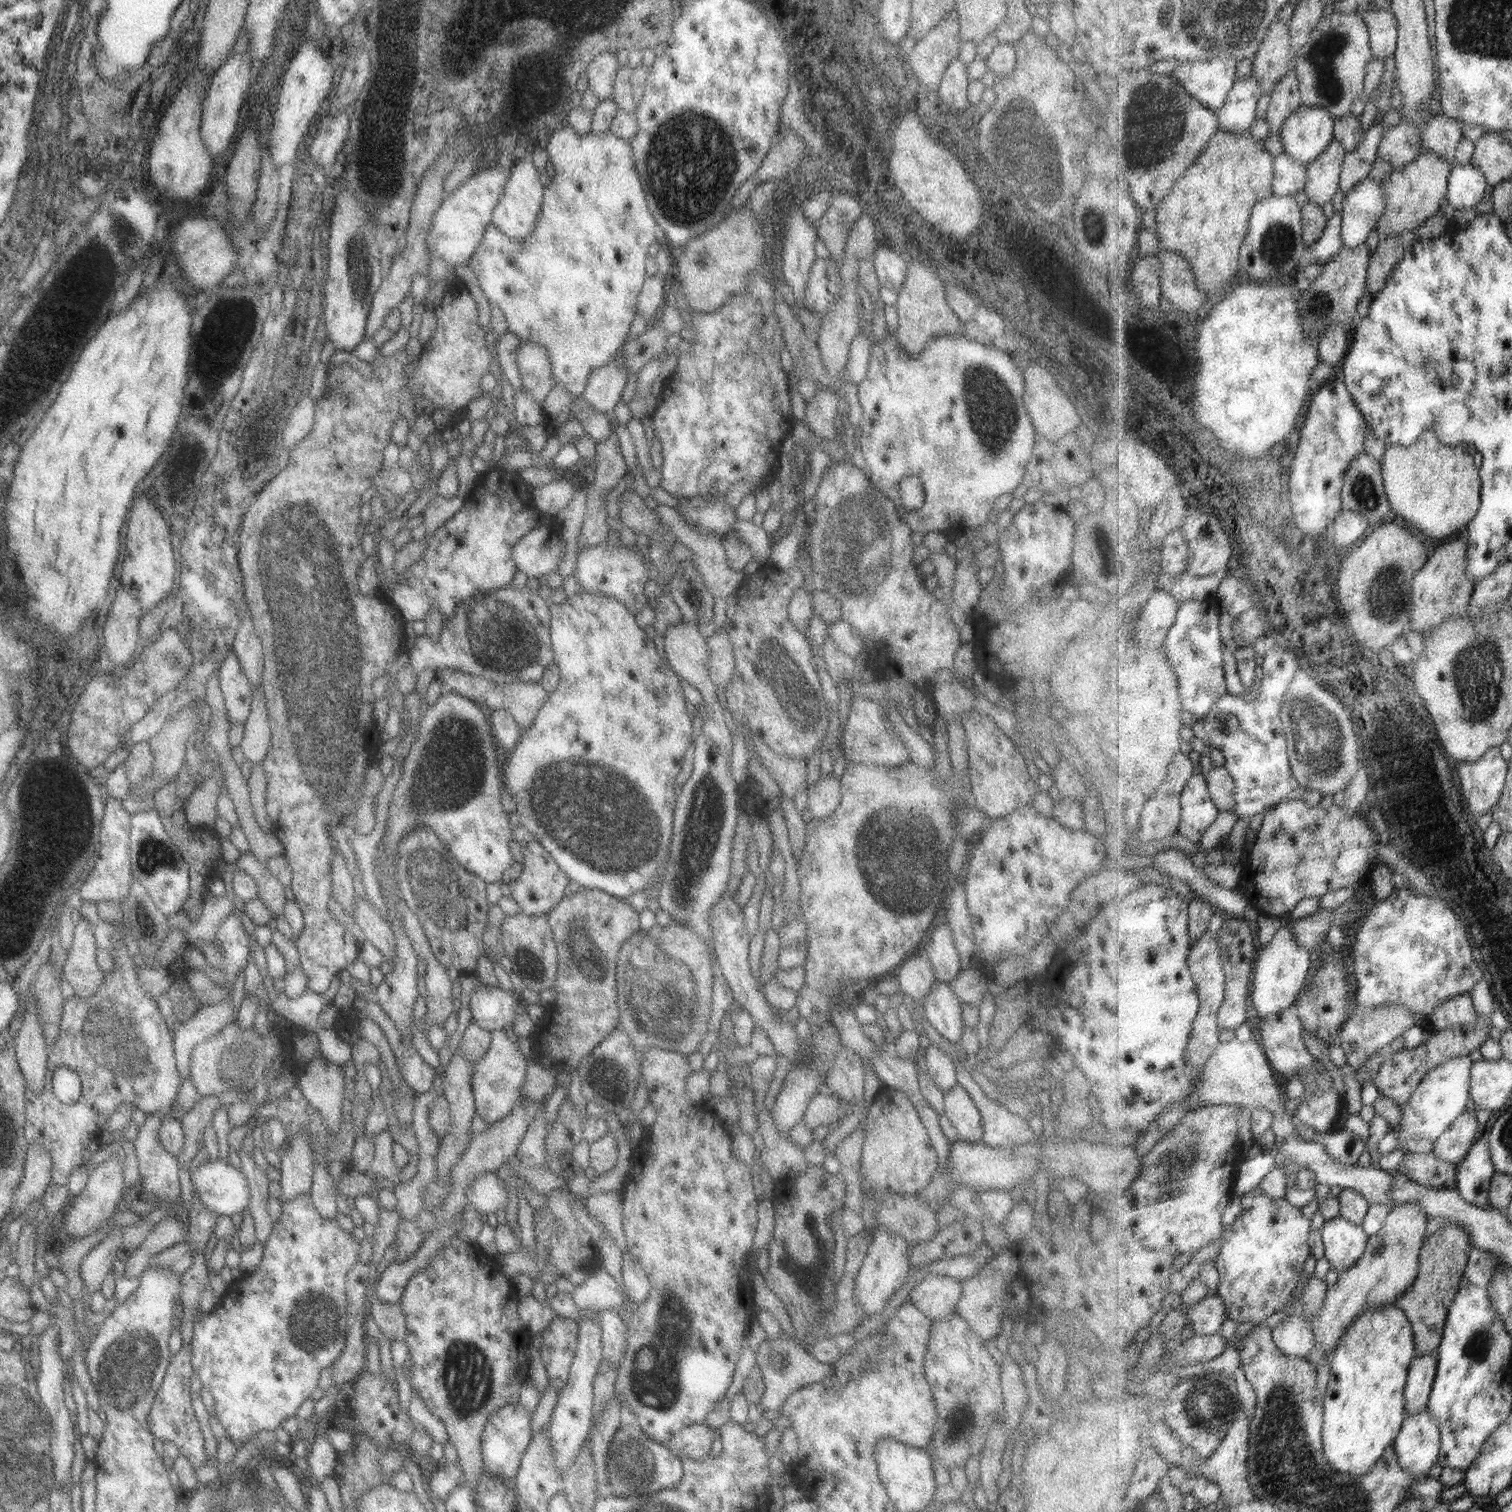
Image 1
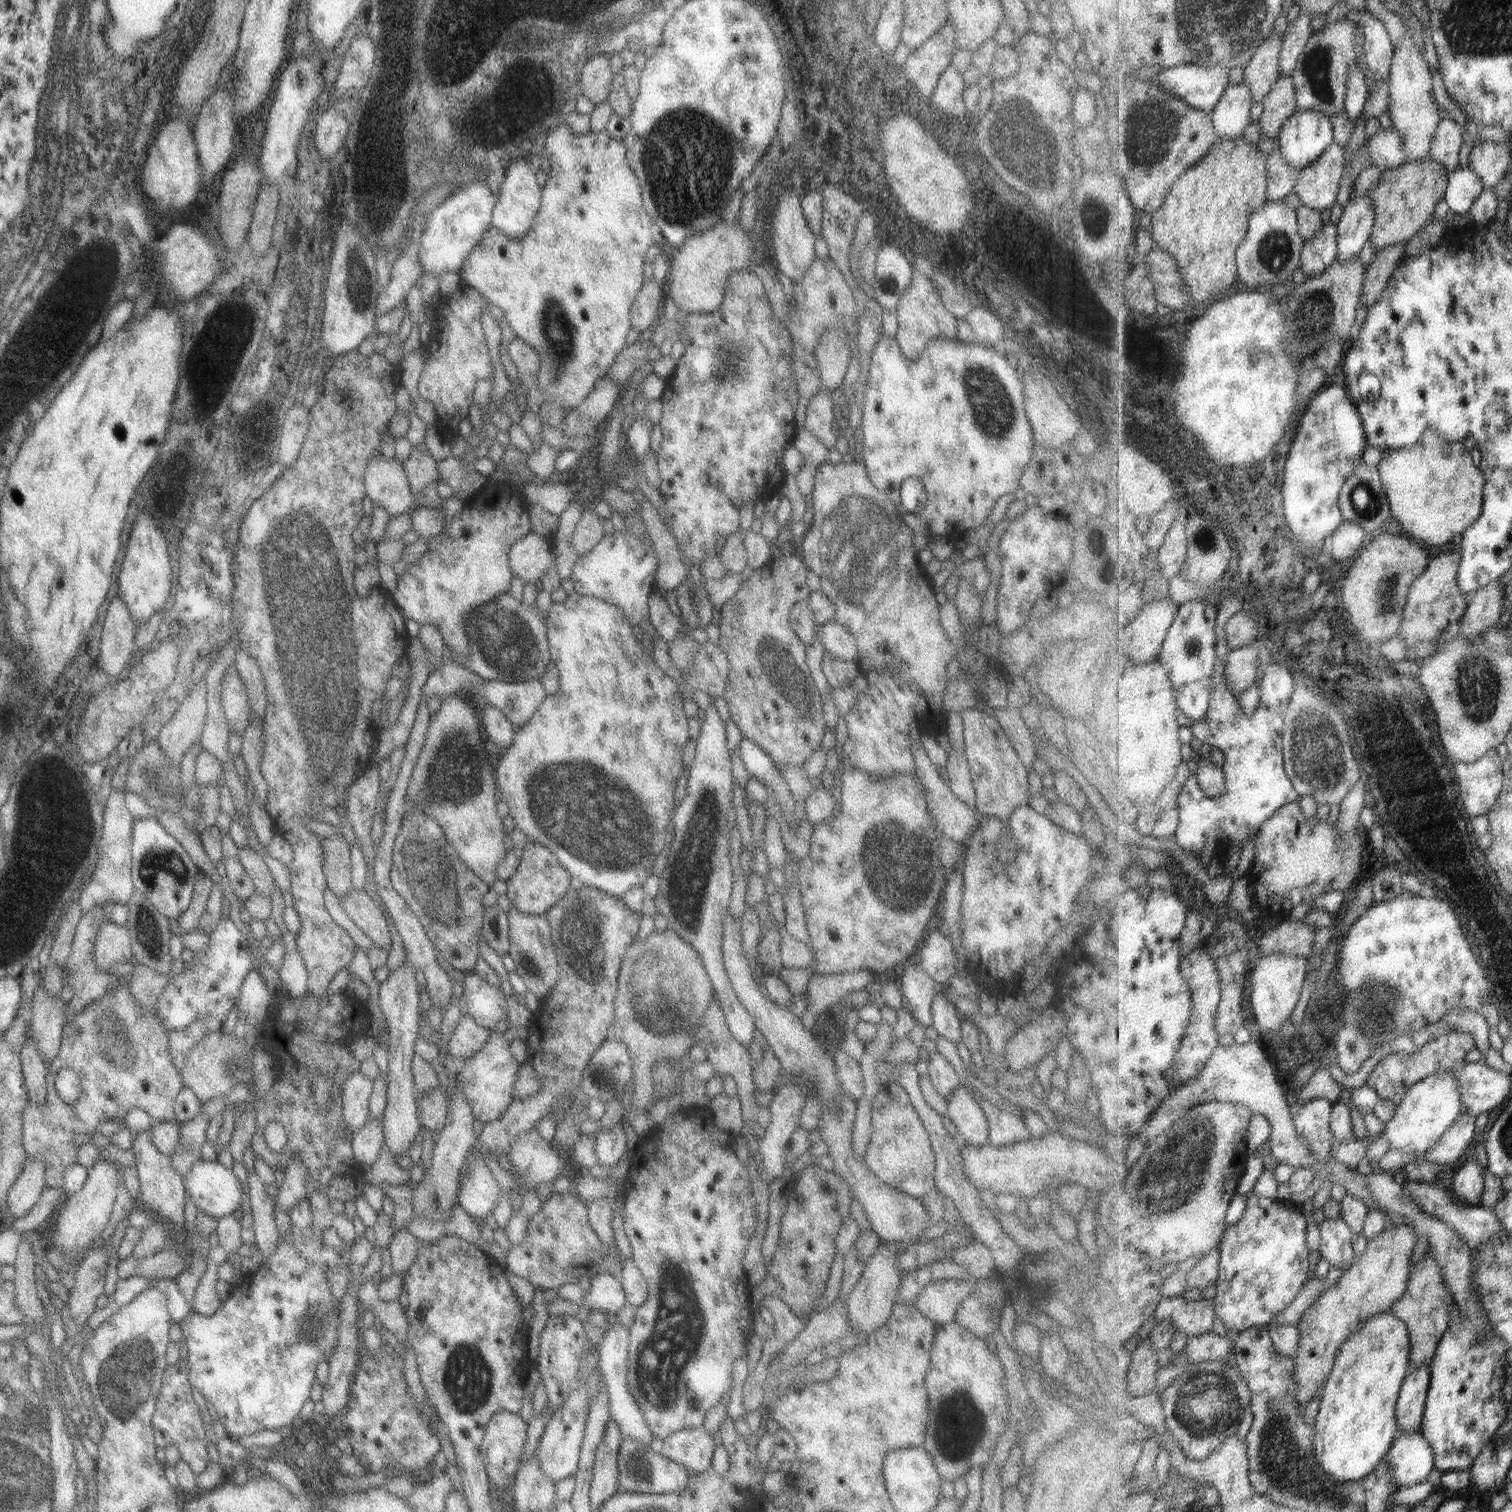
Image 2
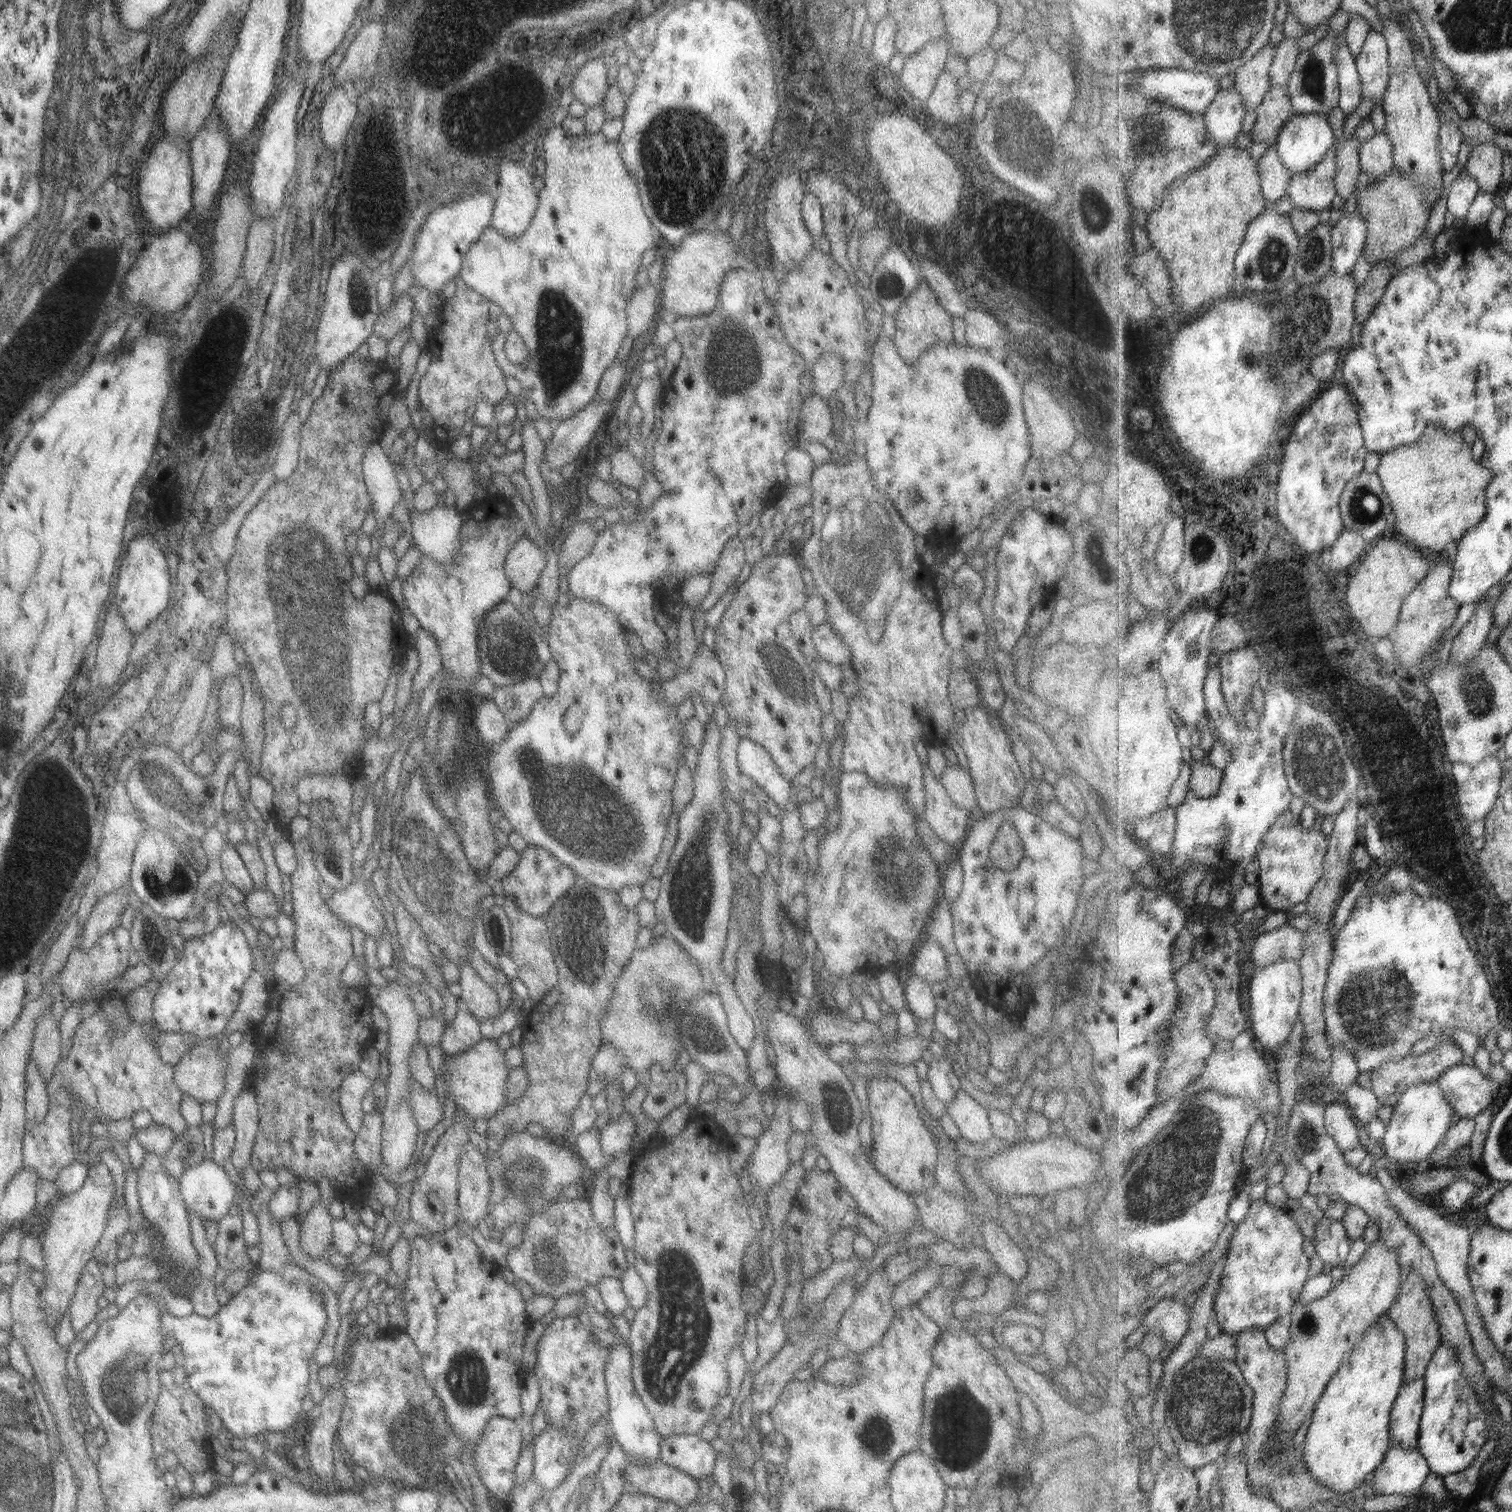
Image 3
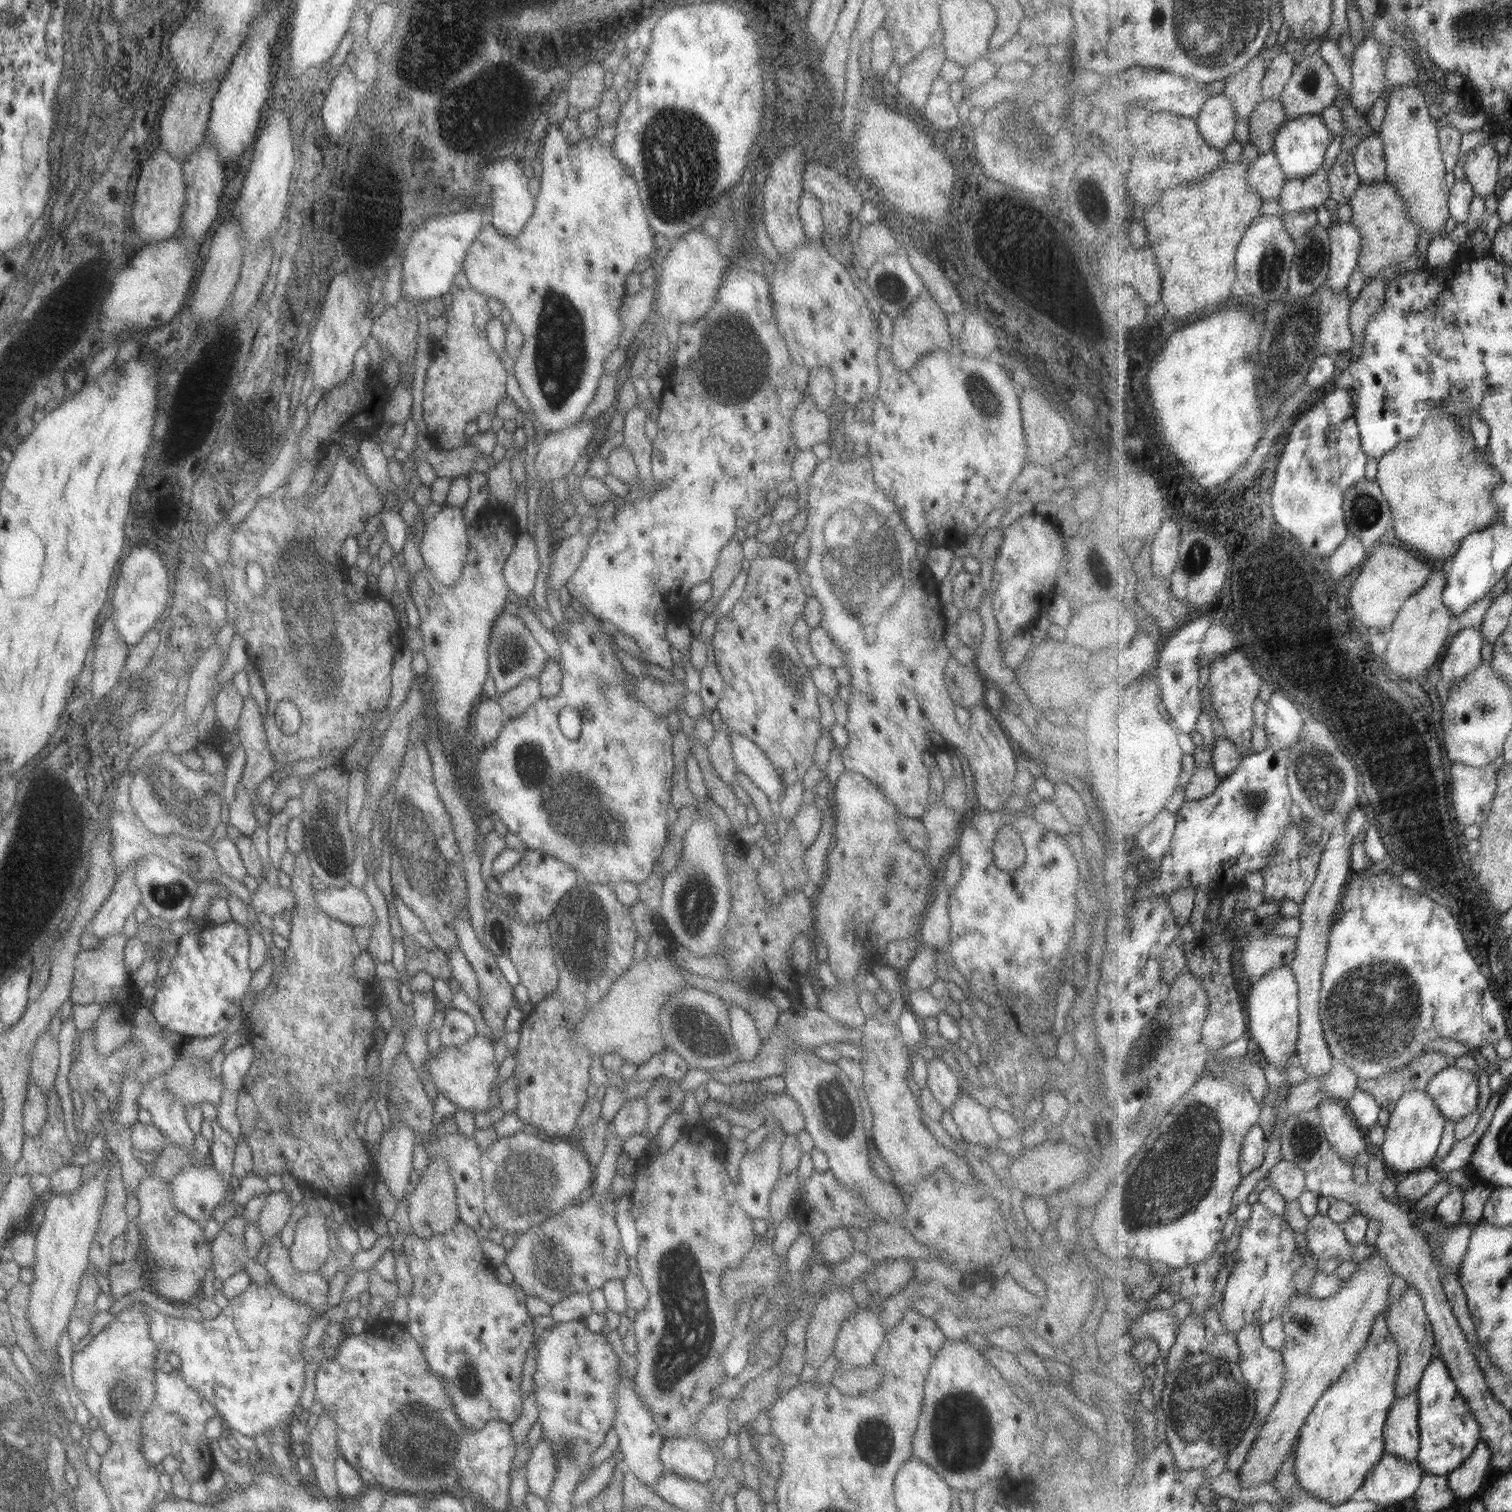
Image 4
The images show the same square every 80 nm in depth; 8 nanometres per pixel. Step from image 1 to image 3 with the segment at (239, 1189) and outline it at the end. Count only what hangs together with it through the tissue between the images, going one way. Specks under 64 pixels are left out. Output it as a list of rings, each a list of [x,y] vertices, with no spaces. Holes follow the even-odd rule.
[[[204,1158],[198,1164],[183,1169],[176,1179],[185,1210],[193,1212],[199,1219],[217,1221],[235,1206],[235,1186],[211,1159]]]

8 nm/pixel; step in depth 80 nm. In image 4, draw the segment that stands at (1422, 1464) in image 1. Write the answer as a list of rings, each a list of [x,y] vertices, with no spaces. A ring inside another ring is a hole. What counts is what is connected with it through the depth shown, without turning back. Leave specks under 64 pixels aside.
[[[1385,1453],[1381,1462],[1367,1473],[1362,1486],[1365,1500],[1381,1506],[1407,1500],[1414,1496],[1425,1474],[1418,1462]]]

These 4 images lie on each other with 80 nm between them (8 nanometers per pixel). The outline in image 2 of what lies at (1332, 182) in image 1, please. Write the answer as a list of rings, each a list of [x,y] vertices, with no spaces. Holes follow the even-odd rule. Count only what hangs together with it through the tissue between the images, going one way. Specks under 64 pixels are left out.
[[[1335,142],[1317,159],[1317,162],[1300,169],[1293,191],[1301,204],[1315,210],[1333,208],[1335,202],[1338,202],[1345,164],[1344,147]]]

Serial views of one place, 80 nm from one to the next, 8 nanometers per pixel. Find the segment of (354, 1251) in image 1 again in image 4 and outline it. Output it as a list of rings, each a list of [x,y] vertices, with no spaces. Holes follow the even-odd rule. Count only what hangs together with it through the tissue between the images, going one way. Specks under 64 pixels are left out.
[[[251,1282],[241,1291],[211,1319],[193,1321],[191,1318],[172,1318],[144,1304],[145,1321],[155,1350],[163,1350],[179,1359],[182,1382],[216,1408],[217,1418],[222,1424],[253,1439],[270,1428],[287,1426],[289,1420],[295,1417],[292,1410],[302,1397],[304,1372],[308,1367],[301,1357],[301,1340],[307,1335],[309,1324],[317,1317],[305,1304],[281,1295],[272,1283],[257,1285]]]

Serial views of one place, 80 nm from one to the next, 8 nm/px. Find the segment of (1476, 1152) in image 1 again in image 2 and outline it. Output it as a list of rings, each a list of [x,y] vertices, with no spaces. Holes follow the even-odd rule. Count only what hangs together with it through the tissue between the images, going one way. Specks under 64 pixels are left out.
[[[1474,1159],[1465,1163],[1450,1178],[1449,1188],[1457,1200],[1469,1205],[1479,1205],[1485,1184],[1483,1184],[1483,1168]]]

